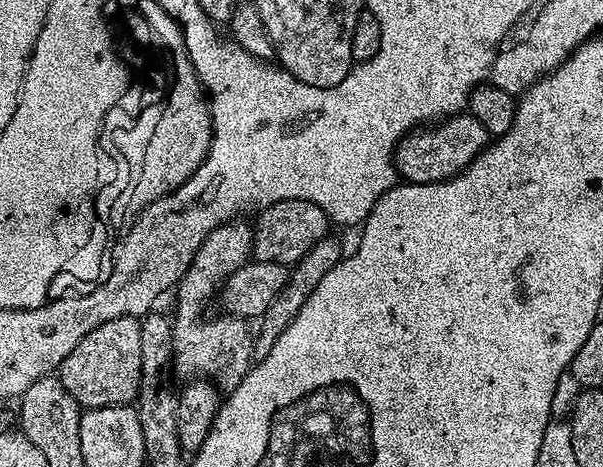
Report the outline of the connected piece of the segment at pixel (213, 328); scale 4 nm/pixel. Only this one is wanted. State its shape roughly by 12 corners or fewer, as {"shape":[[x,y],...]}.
{"shape":[[250,222],[222,223],[174,288],[174,374],[230,393],[253,331],[203,310],[252,258]]}

